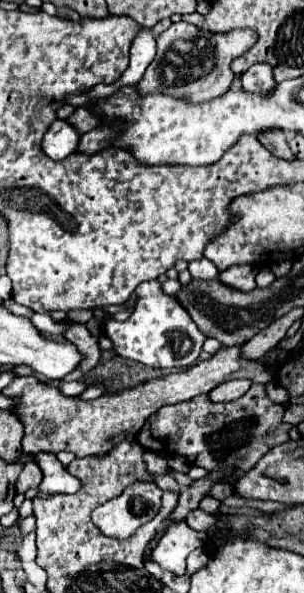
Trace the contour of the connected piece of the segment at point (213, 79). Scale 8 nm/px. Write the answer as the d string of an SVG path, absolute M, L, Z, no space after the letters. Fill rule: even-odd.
M178 21L172 23L164 33L160 33L156 43L158 55L148 65L142 81L138 83L138 93L140 95L162 93L170 97L186 97L190 103L206 103L210 99L224 95L230 89L234 81L230 61L248 51L252 43L256 43L256 33L240 29L228 35L220 35L210 33L206 29L198 29L186 21Z

